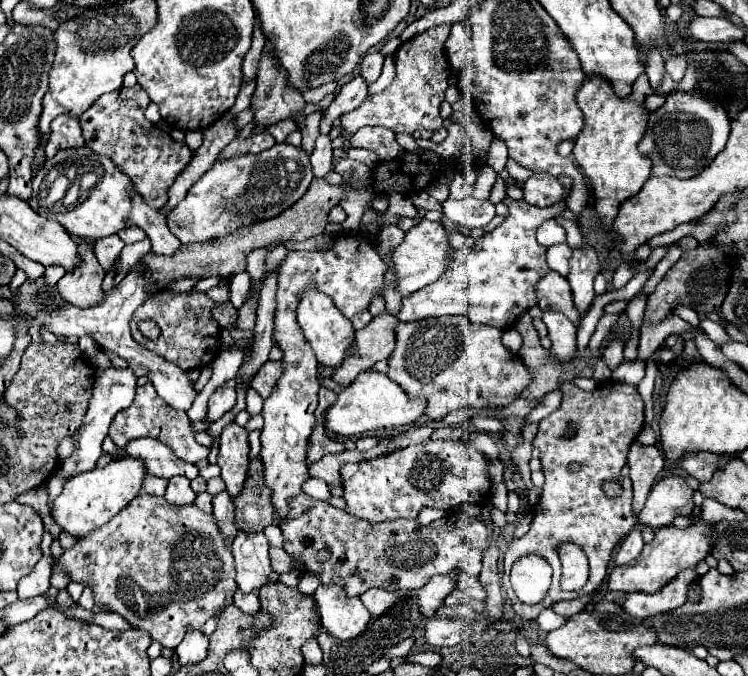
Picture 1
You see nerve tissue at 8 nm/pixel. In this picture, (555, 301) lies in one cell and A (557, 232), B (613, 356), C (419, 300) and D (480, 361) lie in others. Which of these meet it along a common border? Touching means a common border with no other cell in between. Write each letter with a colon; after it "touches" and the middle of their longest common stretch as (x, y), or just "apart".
A: apart
B: apart
C: touches (536, 287)
D: apart

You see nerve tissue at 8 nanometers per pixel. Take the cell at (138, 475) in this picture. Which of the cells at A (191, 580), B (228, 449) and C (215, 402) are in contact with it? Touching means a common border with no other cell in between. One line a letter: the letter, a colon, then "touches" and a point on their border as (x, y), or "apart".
A: touches (111, 518)
B: apart
C: apart

